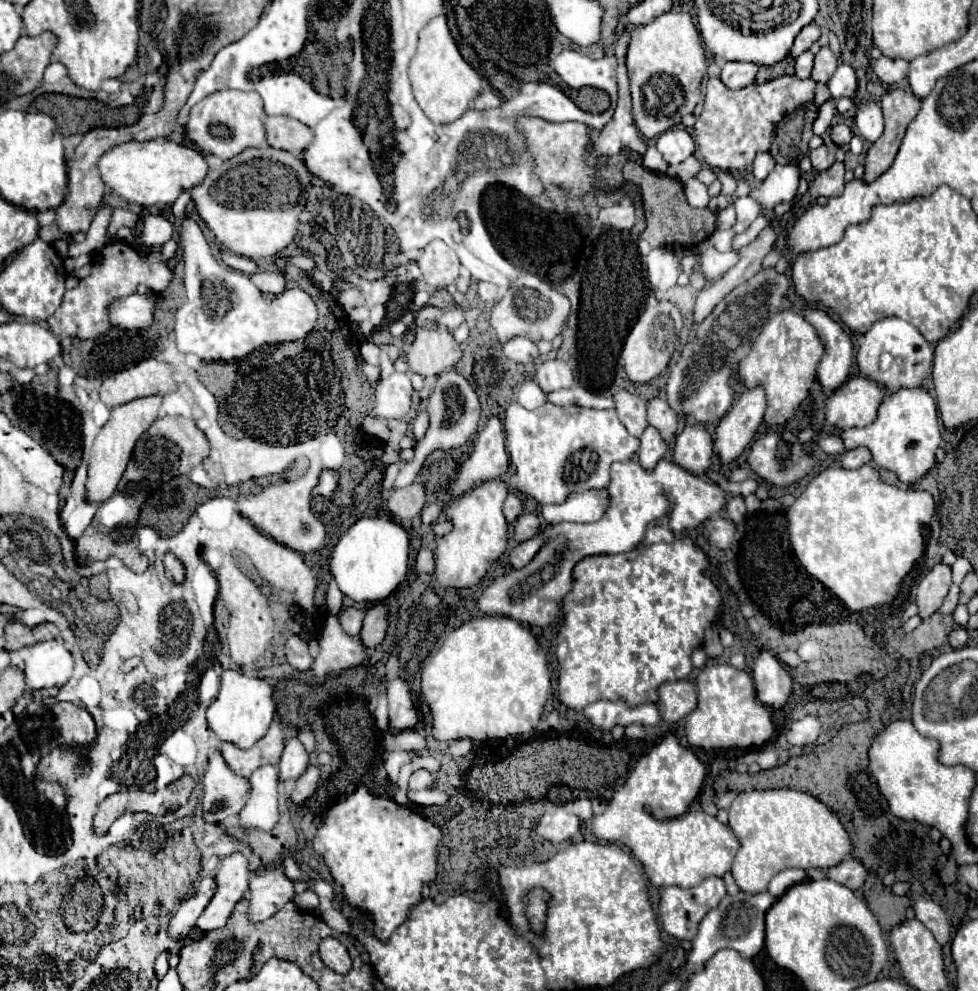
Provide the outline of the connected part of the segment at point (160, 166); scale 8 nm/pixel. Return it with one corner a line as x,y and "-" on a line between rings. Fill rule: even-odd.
152,139
144,143
128,141
110,149
106,155
102,155
98,169
102,173
104,183
122,199
150,207
156,203
172,205
184,191
190,191
196,185
200,185
208,175
210,167
202,151
174,141

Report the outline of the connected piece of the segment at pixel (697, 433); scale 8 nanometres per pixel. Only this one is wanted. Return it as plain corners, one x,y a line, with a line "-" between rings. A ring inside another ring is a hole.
686,423
686,427
676,435
674,461
696,473
704,475
712,459
712,437
700,423

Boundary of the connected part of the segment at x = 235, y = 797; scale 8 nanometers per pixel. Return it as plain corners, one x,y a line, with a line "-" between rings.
216,751
206,767
202,779
202,807
204,821
220,823
230,815
238,815
250,795
250,783
244,777
232,773

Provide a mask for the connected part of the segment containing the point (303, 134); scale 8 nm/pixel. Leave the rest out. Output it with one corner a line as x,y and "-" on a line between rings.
268,117
266,119
266,139
274,149
284,149
290,153
300,153
312,141
312,131
304,123
288,117

